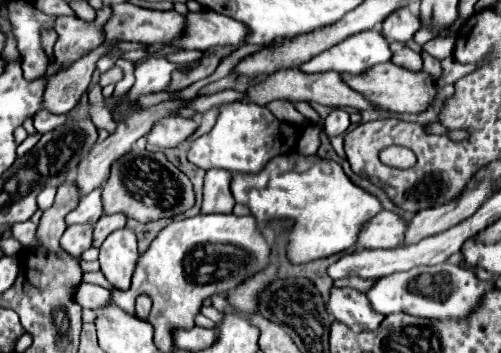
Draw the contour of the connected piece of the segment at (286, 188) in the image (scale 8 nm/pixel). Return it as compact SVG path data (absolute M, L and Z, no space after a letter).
M298 152L276 156L266 164L266 168L258 176L240 176L232 174L232 194L234 198L248 206L252 216L258 220L258 224L268 224L276 218L290 218L294 220L294 228L290 232L290 244L288 244L288 258L292 264L304 264L318 258L326 258L332 254L340 254L358 242L358 234L364 224L368 224L376 214L380 214L382 202L362 190L360 186L352 184L350 178L344 174L342 166L334 160L318 158L318 156L302 156Z

